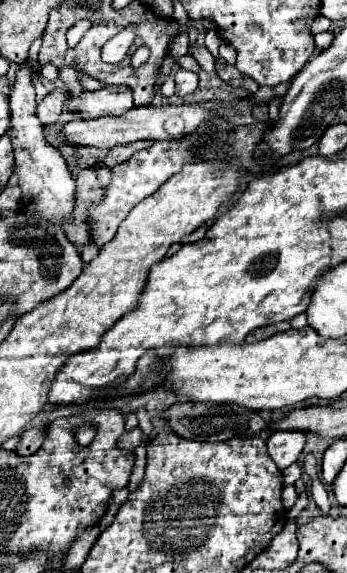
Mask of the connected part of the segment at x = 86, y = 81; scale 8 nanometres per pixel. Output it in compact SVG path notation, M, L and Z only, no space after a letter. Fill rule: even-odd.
M75 68L75 70L77 71L78 78L81 81L82 87L85 91L94 91L105 86L105 83L84 74L80 68Z

